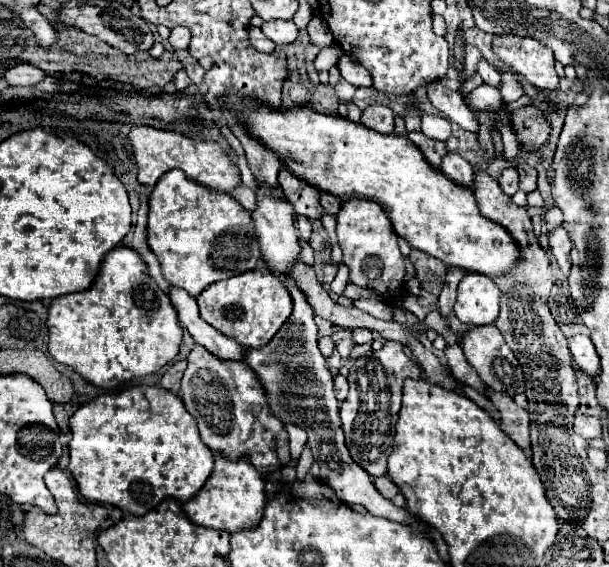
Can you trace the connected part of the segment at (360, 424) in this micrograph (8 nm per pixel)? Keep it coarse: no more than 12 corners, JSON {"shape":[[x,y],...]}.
{"shape":[[398,342],[354,360],[340,406],[350,456],[386,474],[404,380]]}

